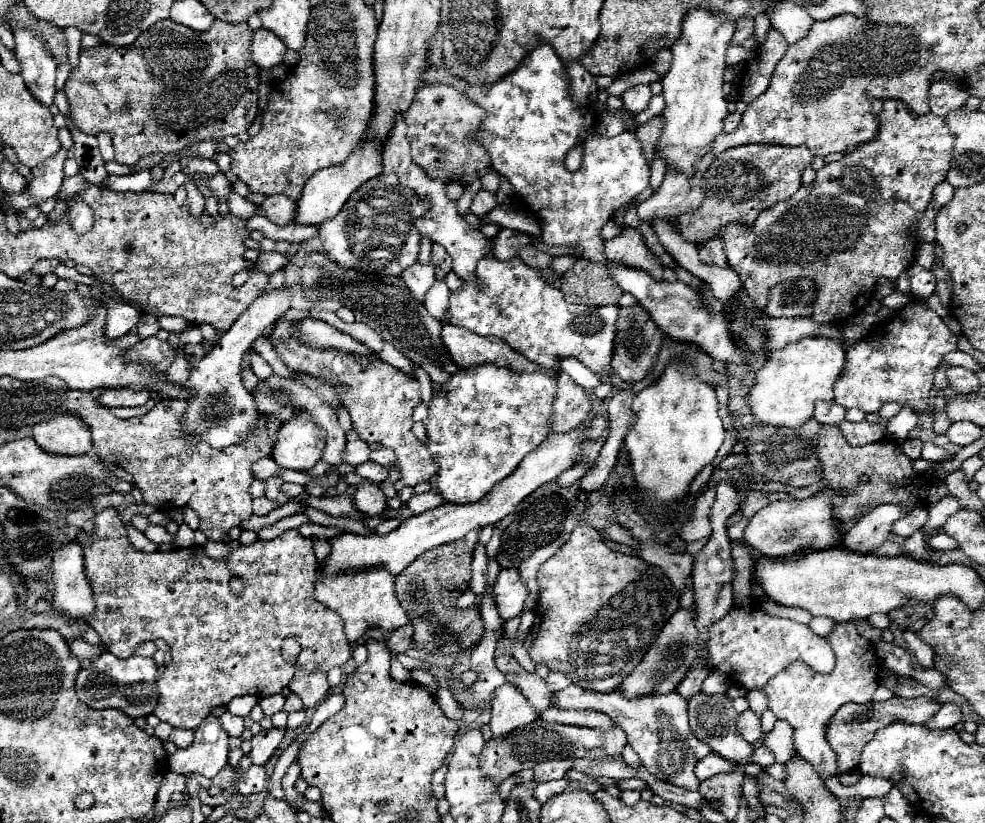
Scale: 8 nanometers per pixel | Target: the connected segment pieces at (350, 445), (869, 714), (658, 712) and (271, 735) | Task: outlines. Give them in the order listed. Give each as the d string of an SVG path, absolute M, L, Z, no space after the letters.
M355 430L347 432L347 448L345 448L343 454L341 454L343 462L357 466L357 464L369 462L369 454L371 454L371 450L369 450L367 442L363 442L363 440L357 436Z
M893 696L885 702L867 702L867 704L849 702L849 704L841 706L841 710L837 710L837 714L831 718L829 728L827 728L827 740L837 754L837 774L847 774L857 768L863 746L869 742L869 738L873 738L873 734L879 728L883 728L895 720L905 720L909 724L925 724L929 718L933 718L933 714L939 708L941 708L941 702L937 698L929 698L929 696L919 696L913 700Z
M571 684L569 688L555 692L553 696L555 696L557 708L567 708L567 710L593 708L613 718L613 722L617 722L617 726L625 730L629 746L639 754L643 766L653 776L665 782L673 782L675 786L685 786L687 790L699 788L699 780L693 770L695 770L695 764L711 752L711 748L705 742L697 740L695 734L691 732L691 726L687 722L687 700L679 692L625 698L625 694L621 694L619 690L601 694L601 692Z
M275 726L255 734L251 738L251 744L253 744L251 760L253 760L253 764L259 764L259 766L265 764L273 756L273 752L277 750L277 746L281 744L283 734L285 734L285 730L283 728L275 728Z

